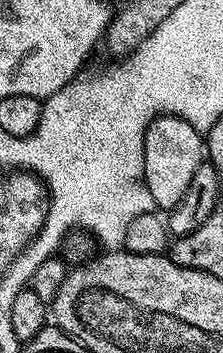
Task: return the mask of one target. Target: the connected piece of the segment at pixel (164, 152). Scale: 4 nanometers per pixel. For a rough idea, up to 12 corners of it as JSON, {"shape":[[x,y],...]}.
{"shape":[[159,115],[145,132],[147,191],[158,210],[183,199],[206,157],[202,134]]}

